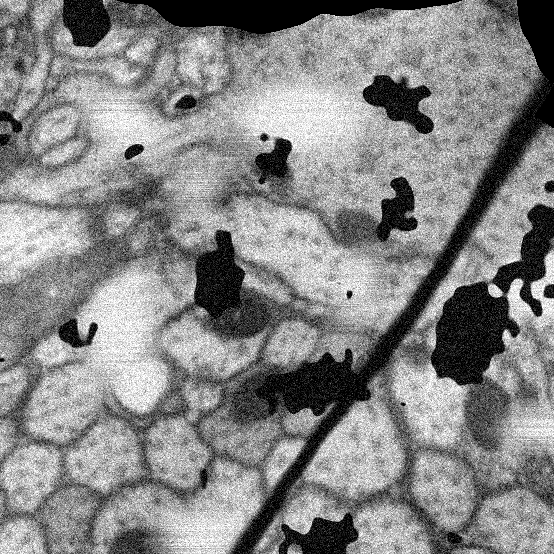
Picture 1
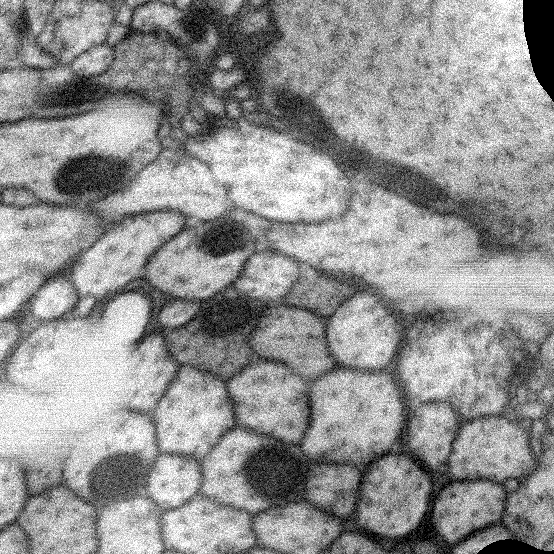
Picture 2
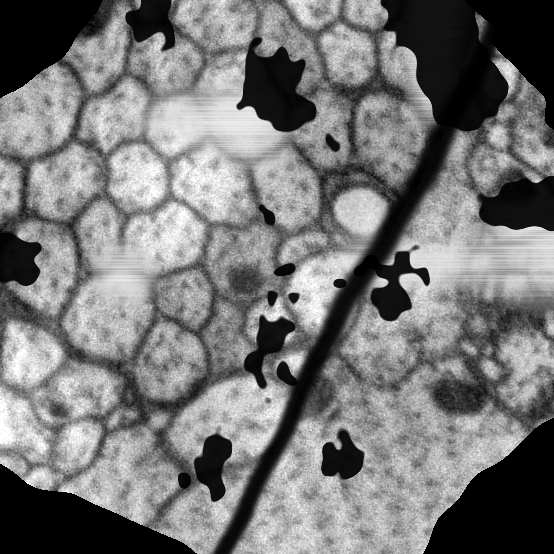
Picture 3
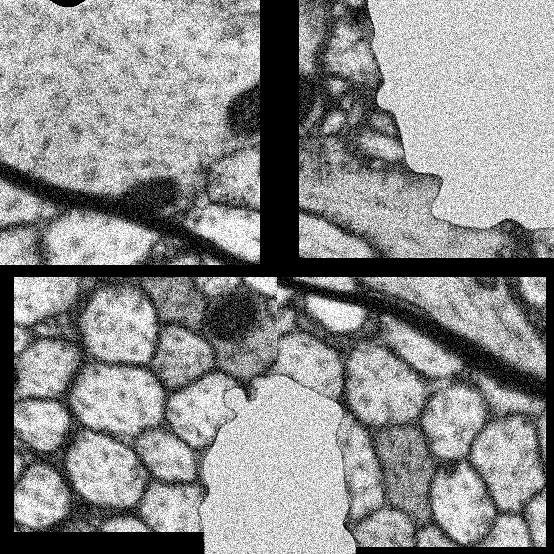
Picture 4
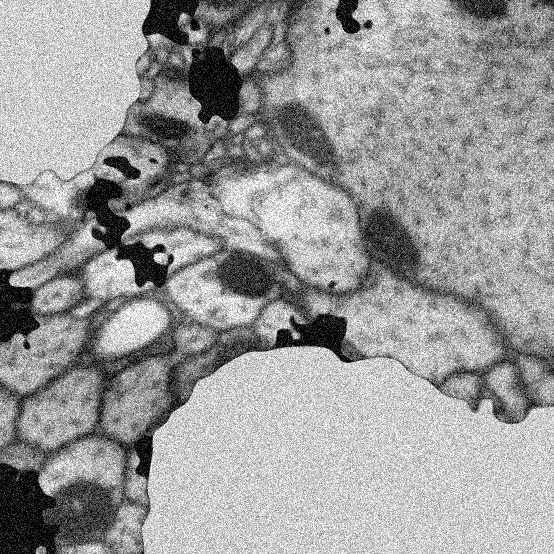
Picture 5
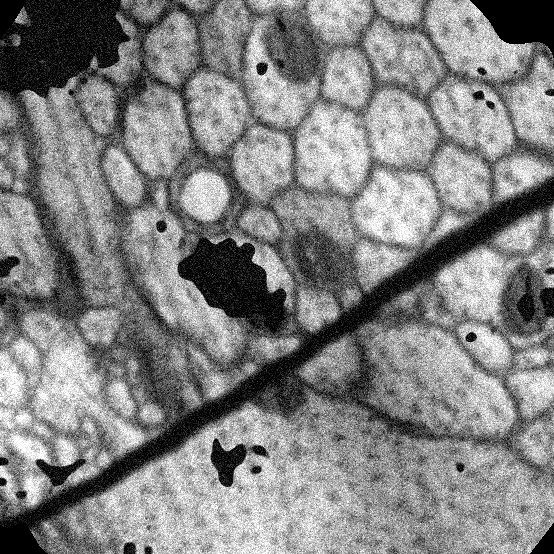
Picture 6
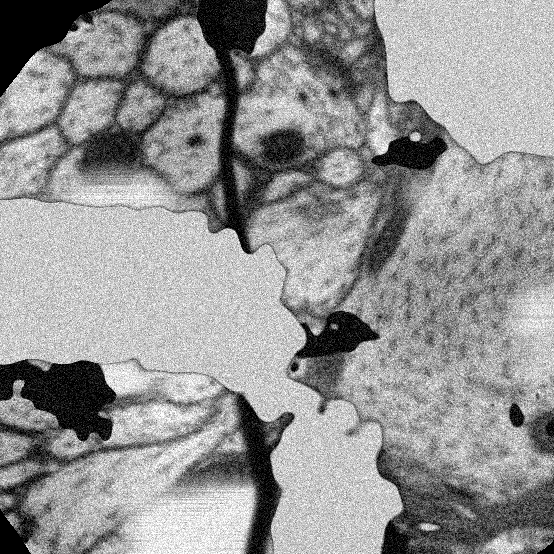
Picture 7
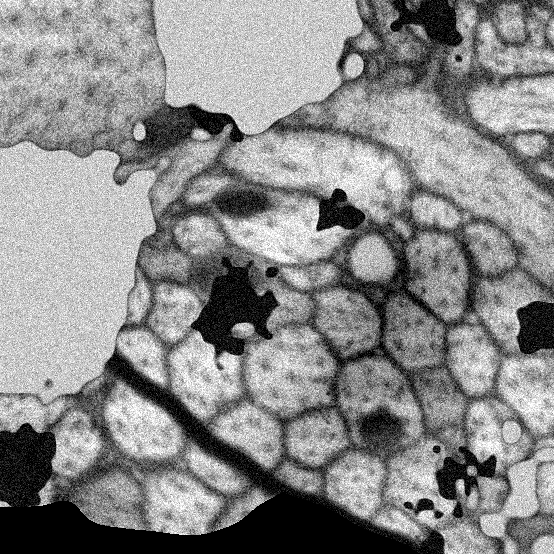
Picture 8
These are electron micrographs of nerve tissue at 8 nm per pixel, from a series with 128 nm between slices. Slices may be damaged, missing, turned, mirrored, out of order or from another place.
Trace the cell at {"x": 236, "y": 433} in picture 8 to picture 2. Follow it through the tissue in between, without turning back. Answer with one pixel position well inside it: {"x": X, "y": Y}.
{"x": 249, "y": 471}

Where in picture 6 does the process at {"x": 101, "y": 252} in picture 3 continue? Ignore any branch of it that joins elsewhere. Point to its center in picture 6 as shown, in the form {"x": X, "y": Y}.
{"x": 462, "y": 180}

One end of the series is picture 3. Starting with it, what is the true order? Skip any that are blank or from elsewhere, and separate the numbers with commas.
3, 4, 8, 6, 1, 5, 2, 7

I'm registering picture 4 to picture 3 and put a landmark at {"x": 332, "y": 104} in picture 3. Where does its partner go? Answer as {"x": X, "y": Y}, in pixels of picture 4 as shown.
{"x": 400, "y": 388}

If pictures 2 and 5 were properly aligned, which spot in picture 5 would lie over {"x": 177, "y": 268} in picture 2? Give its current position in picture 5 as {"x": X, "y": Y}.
{"x": 191, "y": 295}

